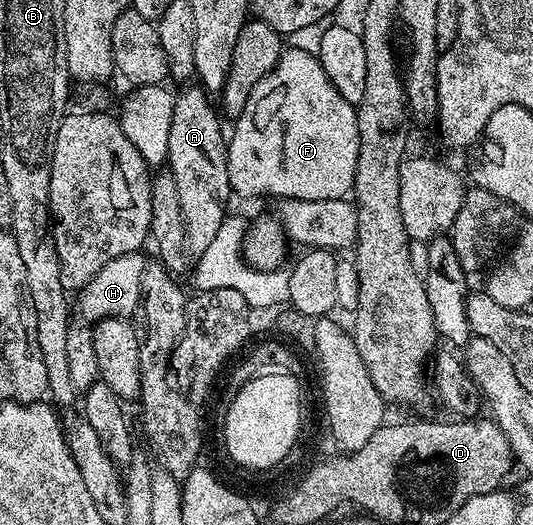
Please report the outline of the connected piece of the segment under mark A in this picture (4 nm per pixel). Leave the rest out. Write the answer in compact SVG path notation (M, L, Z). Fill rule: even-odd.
M198 85L183 87L186 88L174 96L167 160L168 169L172 177L176 177L176 189L180 193L186 249L191 256L197 257L204 253L204 249L208 249L208 244L215 239L228 214L226 198L232 195L226 168L228 139L224 131L222 135L223 120L215 104L214 107L210 104L211 96Z

